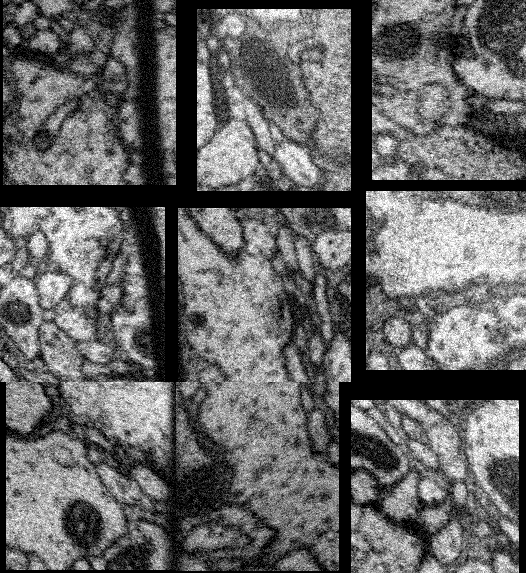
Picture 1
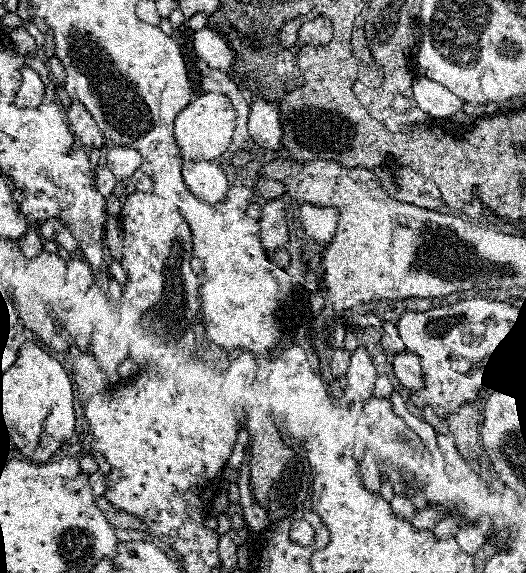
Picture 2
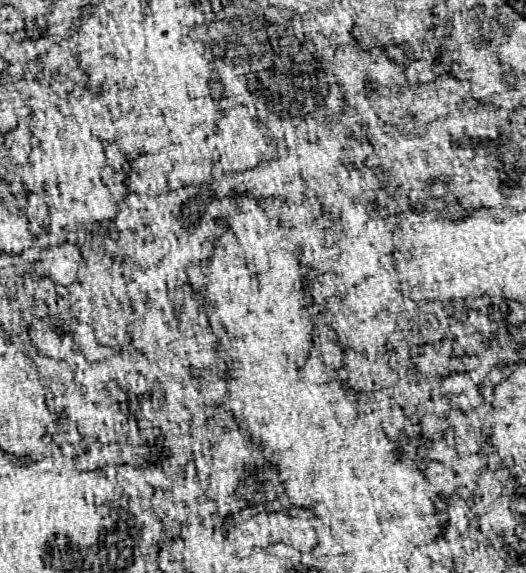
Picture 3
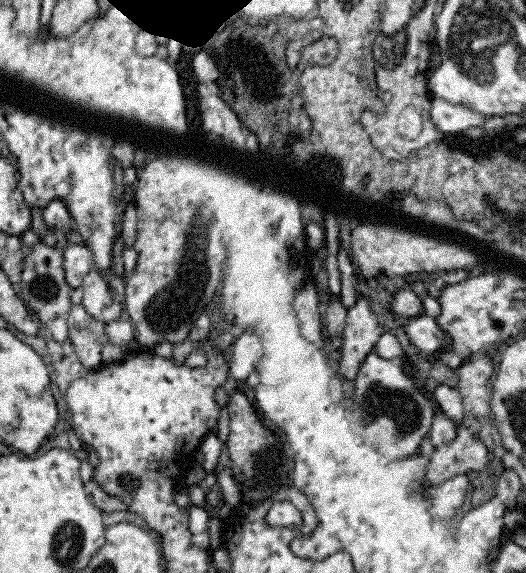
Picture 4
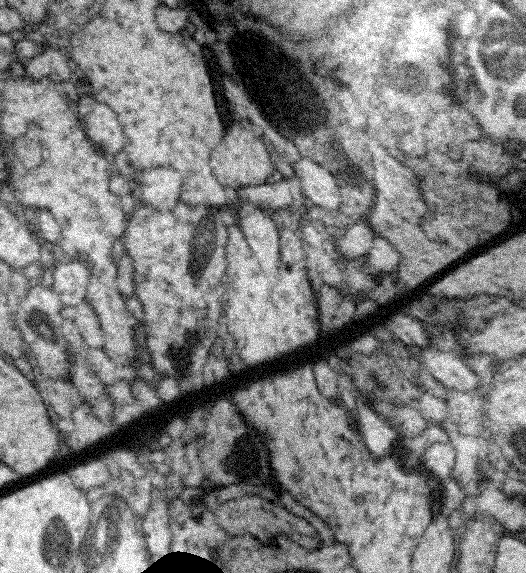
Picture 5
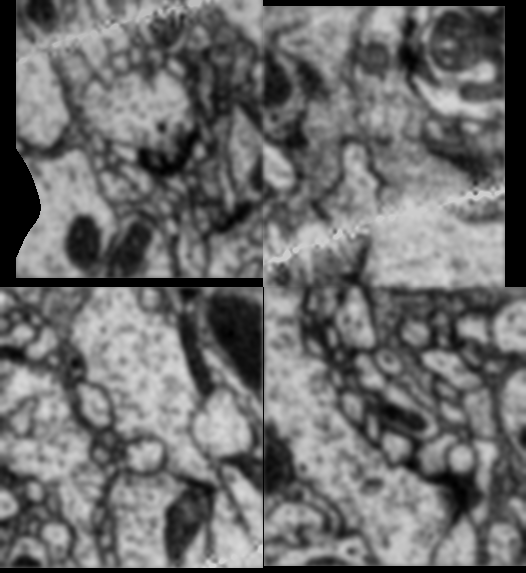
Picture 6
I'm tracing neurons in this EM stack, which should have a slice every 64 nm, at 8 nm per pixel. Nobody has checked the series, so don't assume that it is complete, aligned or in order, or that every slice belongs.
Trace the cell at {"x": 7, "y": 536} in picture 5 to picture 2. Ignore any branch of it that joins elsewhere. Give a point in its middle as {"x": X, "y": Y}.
{"x": 34, "y": 521}

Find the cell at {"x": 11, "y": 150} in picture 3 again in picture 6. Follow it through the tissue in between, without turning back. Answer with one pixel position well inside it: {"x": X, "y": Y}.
{"x": 21, "y": 421}

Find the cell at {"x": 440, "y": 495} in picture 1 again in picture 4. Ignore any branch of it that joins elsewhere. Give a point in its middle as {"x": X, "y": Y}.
{"x": 443, "y": 433}

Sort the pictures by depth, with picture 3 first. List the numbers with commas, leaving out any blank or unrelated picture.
3, 5, 6, 1, 4, 2

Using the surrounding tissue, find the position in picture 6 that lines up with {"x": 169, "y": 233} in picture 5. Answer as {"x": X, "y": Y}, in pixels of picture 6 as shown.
{"x": 152, "y": 497}

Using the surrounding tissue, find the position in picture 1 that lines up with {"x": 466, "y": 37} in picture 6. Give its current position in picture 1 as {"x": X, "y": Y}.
{"x": 518, "y": 13}

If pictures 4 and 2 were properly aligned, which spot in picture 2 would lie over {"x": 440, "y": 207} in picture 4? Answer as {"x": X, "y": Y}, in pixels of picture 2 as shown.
{"x": 437, "y": 188}

